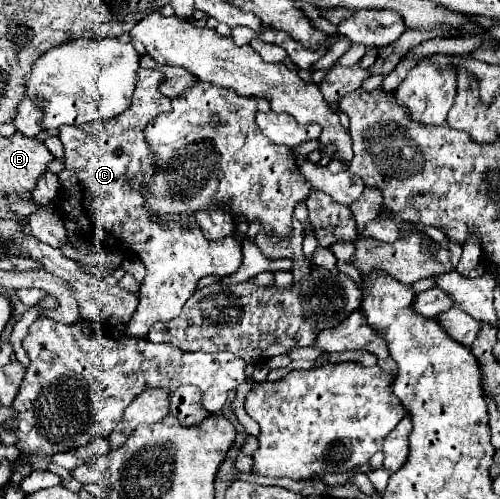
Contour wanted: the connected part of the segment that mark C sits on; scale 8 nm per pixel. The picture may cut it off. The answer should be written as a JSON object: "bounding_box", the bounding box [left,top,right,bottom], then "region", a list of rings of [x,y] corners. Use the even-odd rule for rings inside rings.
{"bounding_box":[56,69,242,337],"region":[[[142,69],[142,71],[138,71],[138,81],[136,81],[132,105],[122,115],[116,115],[114,119],[106,119],[106,121],[94,121],[94,123],[84,125],[84,127],[60,127],[58,129],[60,131],[58,137],[64,145],[66,169],[58,175],[60,183],[62,183],[62,195],[58,197],[56,205],[62,209],[64,217],[78,221],[79,229],[84,232],[82,236],[86,242],[98,247],[104,244],[111,251],[121,254],[130,251],[130,253],[138,255],[138,259],[146,265],[148,273],[140,285],[140,305],[134,313],[134,319],[130,319],[130,323],[126,323],[122,329],[126,335],[134,335],[134,337],[146,337],[148,329],[154,323],[170,321],[170,319],[178,317],[184,303],[188,301],[188,297],[196,291],[196,281],[200,277],[216,275],[216,273],[228,275],[230,271],[238,271],[238,267],[242,263],[242,245],[232,235],[210,243],[204,239],[204,235],[196,223],[190,227],[182,227],[180,223],[170,223],[166,227],[158,225],[154,215],[144,209],[146,195],[140,195],[136,185],[132,181],[128,181],[128,179],[140,179],[144,183],[152,175],[152,155],[150,155],[150,149],[144,141],[142,129],[154,117],[170,111],[170,107],[172,107],[170,105],[172,99],[160,93],[162,81],[164,81],[164,75],[160,71]]]}

